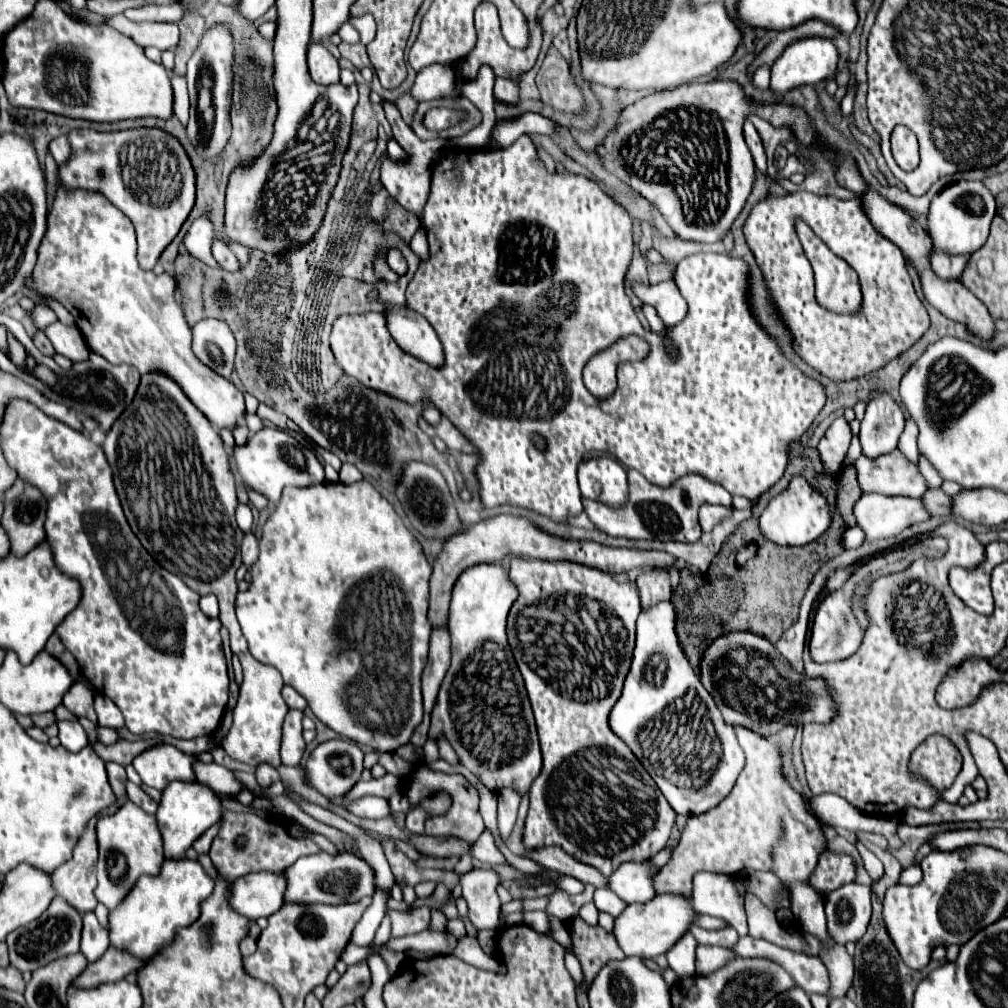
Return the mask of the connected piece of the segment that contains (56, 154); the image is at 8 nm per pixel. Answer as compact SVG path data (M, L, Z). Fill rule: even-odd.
M58 136L50 142L50 154L52 158L56 160L58 166L62 166L68 158L70 158L70 144L68 144L68 138L66 136Z

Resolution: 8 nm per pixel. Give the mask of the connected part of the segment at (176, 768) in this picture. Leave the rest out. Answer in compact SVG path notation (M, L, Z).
M154 746L134 758L134 768L142 782L150 788L164 790L174 780L194 778L194 756L188 756L174 746Z

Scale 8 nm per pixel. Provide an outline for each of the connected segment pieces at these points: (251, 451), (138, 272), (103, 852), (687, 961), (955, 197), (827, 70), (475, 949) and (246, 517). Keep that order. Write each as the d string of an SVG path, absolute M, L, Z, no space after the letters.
M264 428L252 434L246 446L234 446L232 458L236 460L236 470L242 476L244 486L264 494L274 504L278 504L282 488L286 486L314 486L324 482L324 466L318 462L312 450L280 428Z
M58 188L52 210L48 214L48 232L38 248L38 260L32 270L32 280L24 282L40 300L52 298L74 314L74 322L86 338L90 350L98 352L110 364L134 366L140 374L162 372L172 378L194 406L218 428L234 430L244 420L242 392L226 378L204 366L192 352L192 330L184 318L182 304L176 300L176 280L170 274L156 276L138 266L136 234L128 216L110 204L100 192Z
M126 802L114 816L102 818L96 828L98 834L98 886L94 896L108 908L114 910L134 888L136 880L142 874L156 876L166 860L160 832L156 826L156 818L146 814L134 802Z
M686 932L686 936L682 936L682 940L678 940L678 944L670 948L670 952L666 952L668 966L678 974L678 978L694 976L694 958L696 958L694 950L696 950L696 940L690 932Z
M958 180L932 198L928 214L928 234L936 250L970 256L986 242L994 214L996 214L994 196L982 182Z
M814 36L814 38L796 40L796 42L788 44L786 50L782 52L782 56L772 64L770 88L774 92L788 92L802 84L818 84L826 78L832 78L836 74L836 66L838 66L838 52L830 38Z
M468 935L459 939L453 954L464 962L475 967L505 973L506 967L497 958L484 954L477 939Z
M240 504L238 510L236 510L236 520L238 520L238 526L240 530L246 534L250 532L250 528L253 525L253 514L250 512L250 506L248 504Z

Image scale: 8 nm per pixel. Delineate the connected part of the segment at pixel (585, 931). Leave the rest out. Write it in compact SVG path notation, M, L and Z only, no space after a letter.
M578 916L568 922L568 928L574 940L574 954L584 970L584 990L588 990L598 970L610 960L624 960L624 952L610 932L600 926L588 926Z

